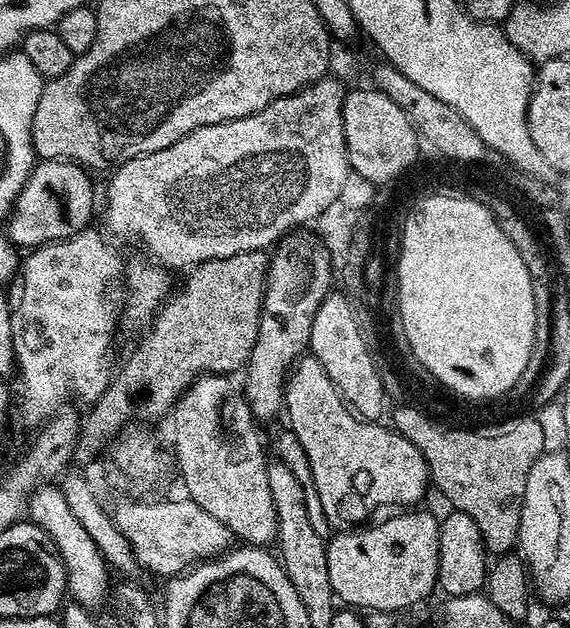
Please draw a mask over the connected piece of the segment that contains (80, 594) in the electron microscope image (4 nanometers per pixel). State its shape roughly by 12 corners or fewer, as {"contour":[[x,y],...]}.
{"contour":[[47,482],[29,520],[50,534],[70,599],[98,610],[113,588],[107,559]]}

